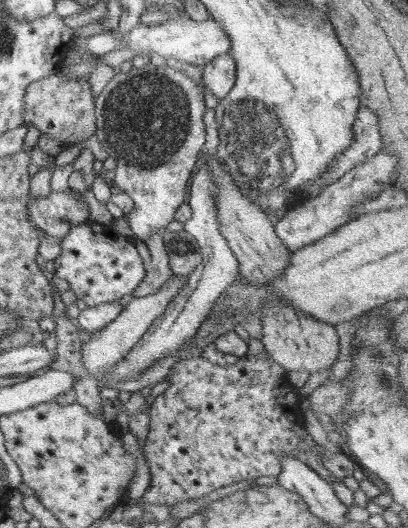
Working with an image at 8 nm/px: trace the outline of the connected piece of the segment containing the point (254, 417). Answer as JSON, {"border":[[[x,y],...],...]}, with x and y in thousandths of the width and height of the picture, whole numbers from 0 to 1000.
{"border":[[[647,665],[632,676],[598,670],[574,689],[532,691],[495,674],[449,678],[412,701],[402,720],[417,729],[377,752],[365,773],[363,822],[350,835],[368,909],[338,955],[431,958],[559,920],[569,913],[679,902],[689,892],[684,867],[711,862],[748,877],[755,848],[789,852],[792,883],[831,907],[860,902],[870,883],[838,856],[814,858],[765,835],[740,805],[735,761],[725,739],[706,725],[699,699],[681,693]]]}

